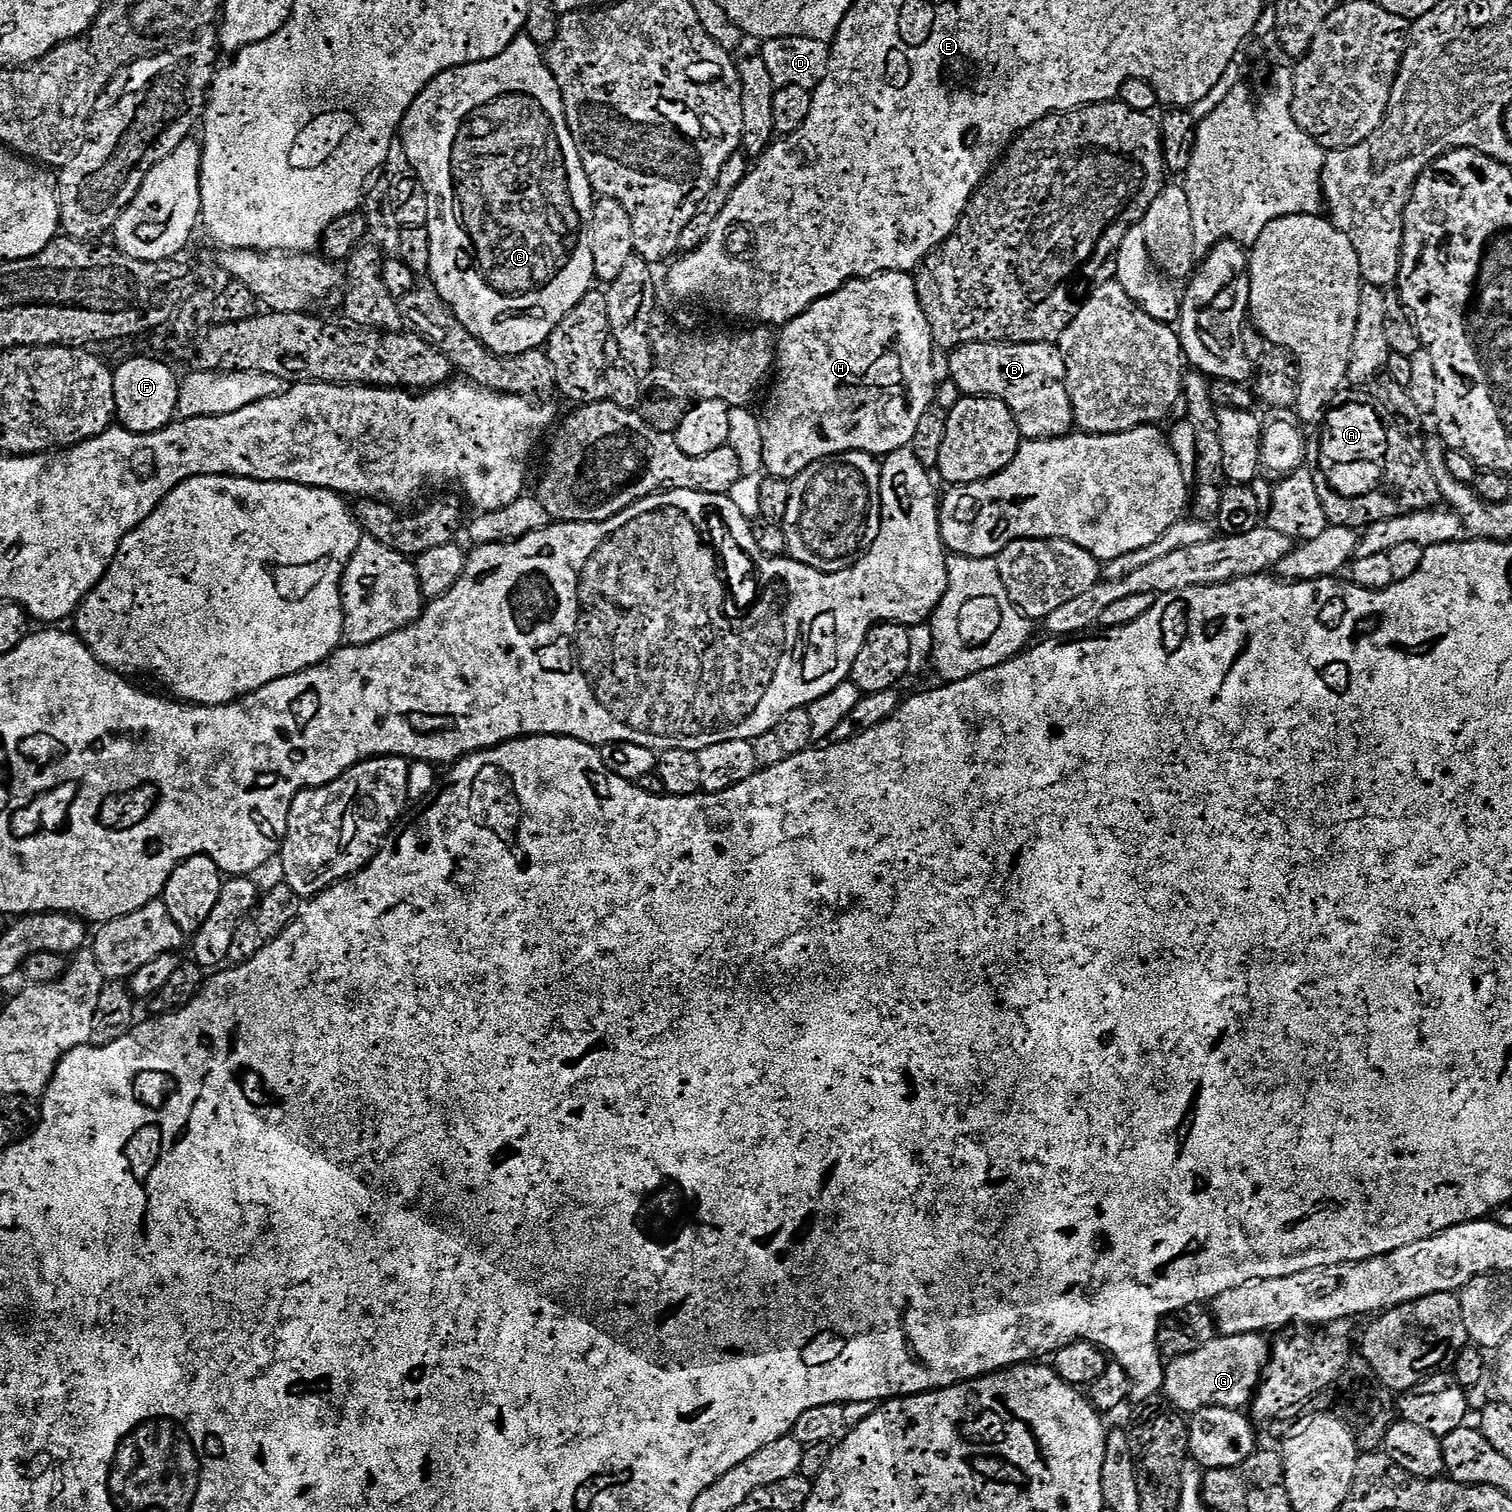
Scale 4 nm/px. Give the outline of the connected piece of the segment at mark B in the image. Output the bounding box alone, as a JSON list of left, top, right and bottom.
[947,342,1073,440]

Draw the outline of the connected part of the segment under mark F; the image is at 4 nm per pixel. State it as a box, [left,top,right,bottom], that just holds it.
[112,356,181,432]

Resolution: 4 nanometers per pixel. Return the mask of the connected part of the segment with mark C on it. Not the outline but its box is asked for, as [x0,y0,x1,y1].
[398,34,594,356]

